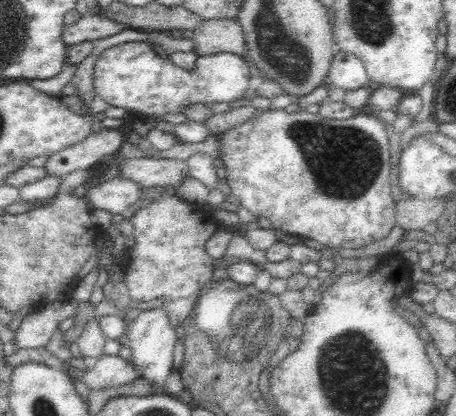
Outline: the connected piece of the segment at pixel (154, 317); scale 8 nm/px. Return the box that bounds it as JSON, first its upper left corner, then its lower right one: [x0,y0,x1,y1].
[126,308,178,387]

